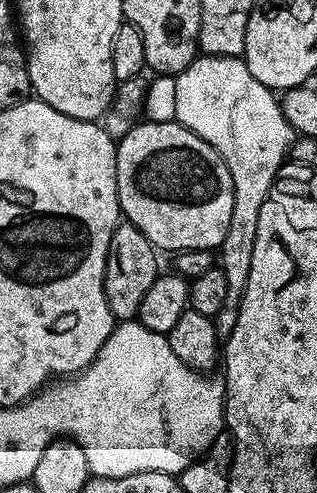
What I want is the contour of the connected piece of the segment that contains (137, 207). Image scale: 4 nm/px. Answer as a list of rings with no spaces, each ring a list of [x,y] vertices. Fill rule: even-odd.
[[[144,119],[136,123],[124,137],[119,138],[116,147],[116,194],[118,195],[121,214],[126,218],[127,224],[138,227],[138,231],[142,231],[142,235],[146,235],[146,239],[150,239],[150,243],[156,246],[157,250],[169,249],[172,255],[189,249],[219,250],[220,245],[226,239],[226,231],[230,231],[230,215],[234,212],[232,173],[227,169],[227,164],[220,157],[218,151],[210,143],[204,142],[194,131],[188,130],[177,120],[152,122]]]

